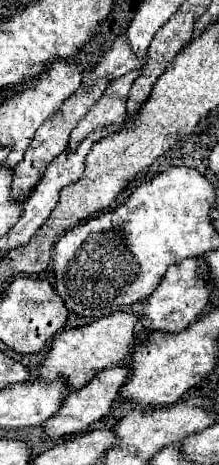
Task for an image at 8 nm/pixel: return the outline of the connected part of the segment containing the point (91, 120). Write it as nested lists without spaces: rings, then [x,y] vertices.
[[[133,70],[125,76],[121,76],[121,80],[115,80],[105,88],[101,100],[79,120],[79,126],[71,132],[67,152],[75,152],[75,148],[97,128],[123,126],[123,122],[127,118],[125,102],[127,102],[129,90],[137,76],[139,76],[139,70]]]

